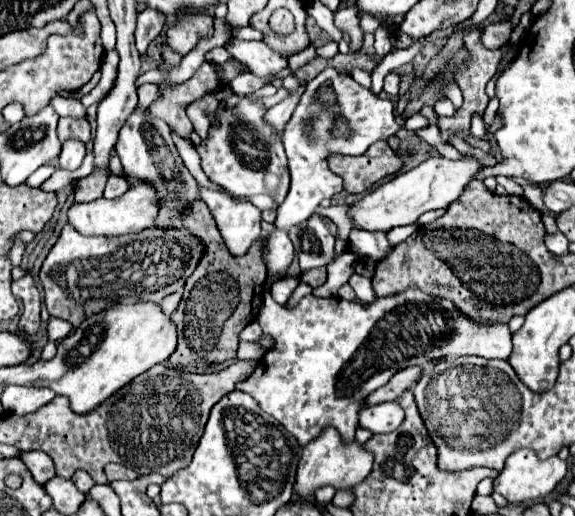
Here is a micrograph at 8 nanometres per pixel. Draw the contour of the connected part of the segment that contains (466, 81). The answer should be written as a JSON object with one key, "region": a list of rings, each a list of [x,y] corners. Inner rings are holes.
{"region":[[[476,26],[476,28],[470,28],[470,30],[464,30],[464,46],[468,50],[468,62],[464,62],[462,66],[456,68],[454,72],[454,80],[456,84],[460,86],[462,94],[464,94],[464,102],[462,106],[456,110],[454,116],[450,118],[442,118],[438,116],[438,128],[442,132],[462,132],[462,130],[470,130],[470,120],[474,114],[478,116],[484,116],[484,110],[488,106],[488,96],[486,96],[486,82],[496,74],[496,68],[500,66],[502,58],[504,58],[504,52],[502,50],[488,50],[482,46],[480,42],[480,34],[482,34],[482,26]]]}

